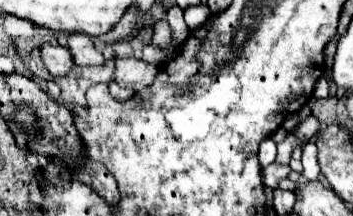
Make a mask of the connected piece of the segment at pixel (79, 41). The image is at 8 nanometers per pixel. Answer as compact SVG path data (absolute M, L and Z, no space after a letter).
M79 33L67 35L67 47L73 55L75 65L101 65L105 61L103 55L95 49L89 35L79 35Z

